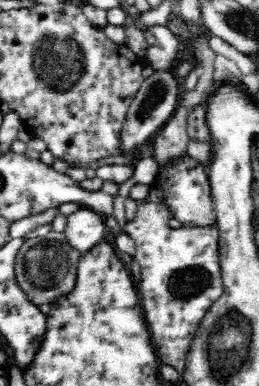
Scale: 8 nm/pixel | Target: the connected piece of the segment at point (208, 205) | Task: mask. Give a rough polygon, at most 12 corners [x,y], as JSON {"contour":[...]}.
{"contour":[[189,156],[164,172],[183,226],[215,225],[210,180]]}

